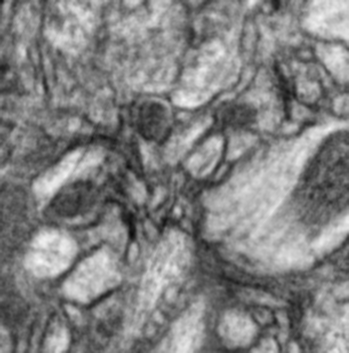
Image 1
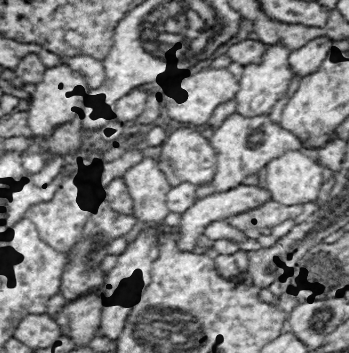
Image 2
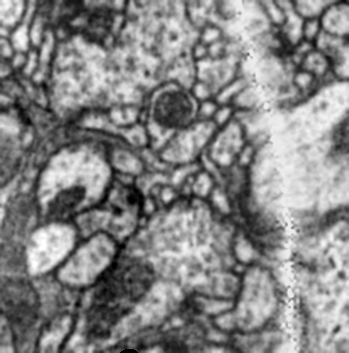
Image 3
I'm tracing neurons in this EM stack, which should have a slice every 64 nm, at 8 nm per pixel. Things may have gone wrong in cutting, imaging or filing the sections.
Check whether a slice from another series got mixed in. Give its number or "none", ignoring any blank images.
2

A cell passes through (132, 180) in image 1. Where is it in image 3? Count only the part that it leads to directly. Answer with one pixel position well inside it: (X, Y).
(121, 160)

